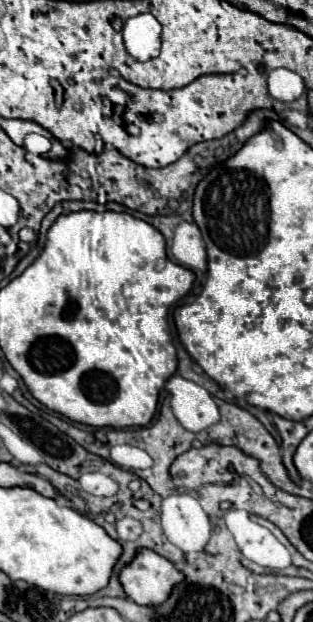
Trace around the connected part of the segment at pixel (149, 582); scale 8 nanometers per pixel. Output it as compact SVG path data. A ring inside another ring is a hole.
M137 549L133 561L119 571L119 583L125 595L139 601L139 605L159 605L179 581L183 581L183 573L151 549Z

